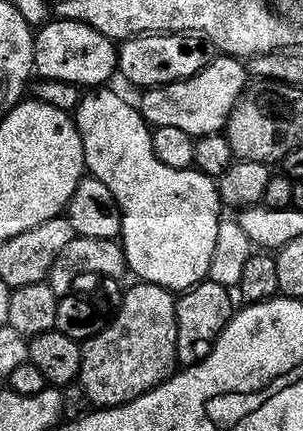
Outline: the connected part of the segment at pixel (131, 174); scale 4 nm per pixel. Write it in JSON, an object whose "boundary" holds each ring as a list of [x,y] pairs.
{"boundary":[[[111,89],[88,90],[73,115],[85,149],[86,170],[94,178],[109,185],[109,193],[117,197],[117,205],[123,214],[121,242],[130,274],[135,274],[136,280],[164,287],[172,293],[190,291],[208,278],[210,266],[214,263],[221,222],[221,202],[216,180],[198,169],[169,169],[169,165],[165,165],[153,149],[153,131],[143,120],[142,110],[136,104],[134,107],[126,103],[117,92],[107,90]]]}

